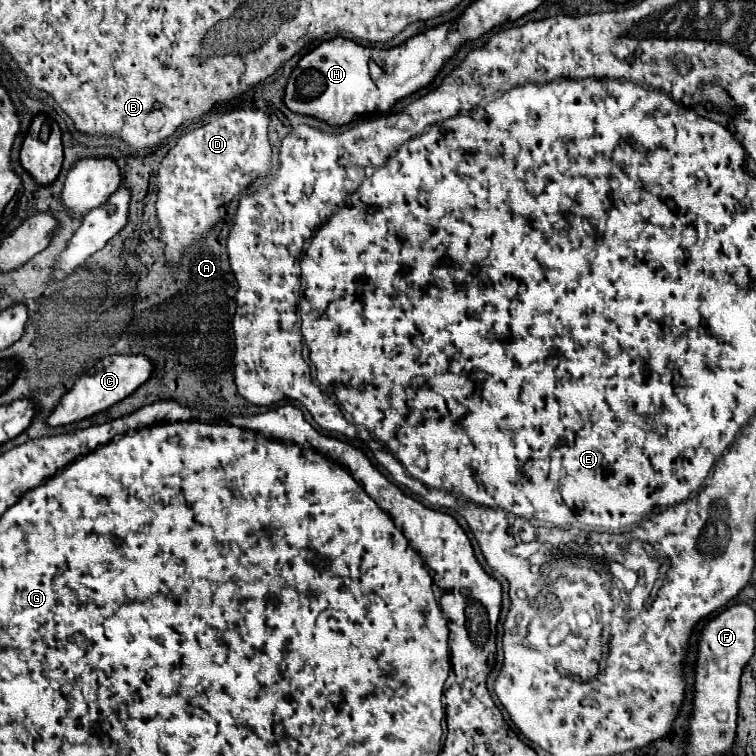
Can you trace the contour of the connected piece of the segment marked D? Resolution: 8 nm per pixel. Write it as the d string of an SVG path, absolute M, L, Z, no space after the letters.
M233 108L225 114L221 114L215 122L181 136L177 144L165 154L159 166L159 200L157 200L157 218L161 236L159 240L165 242L165 258L171 264L177 264L183 256L183 250L203 238L215 222L225 216L227 204L241 192L241 188L247 188L253 180L265 176L271 170L271 146L267 138L267 124L269 118L259 108Z

